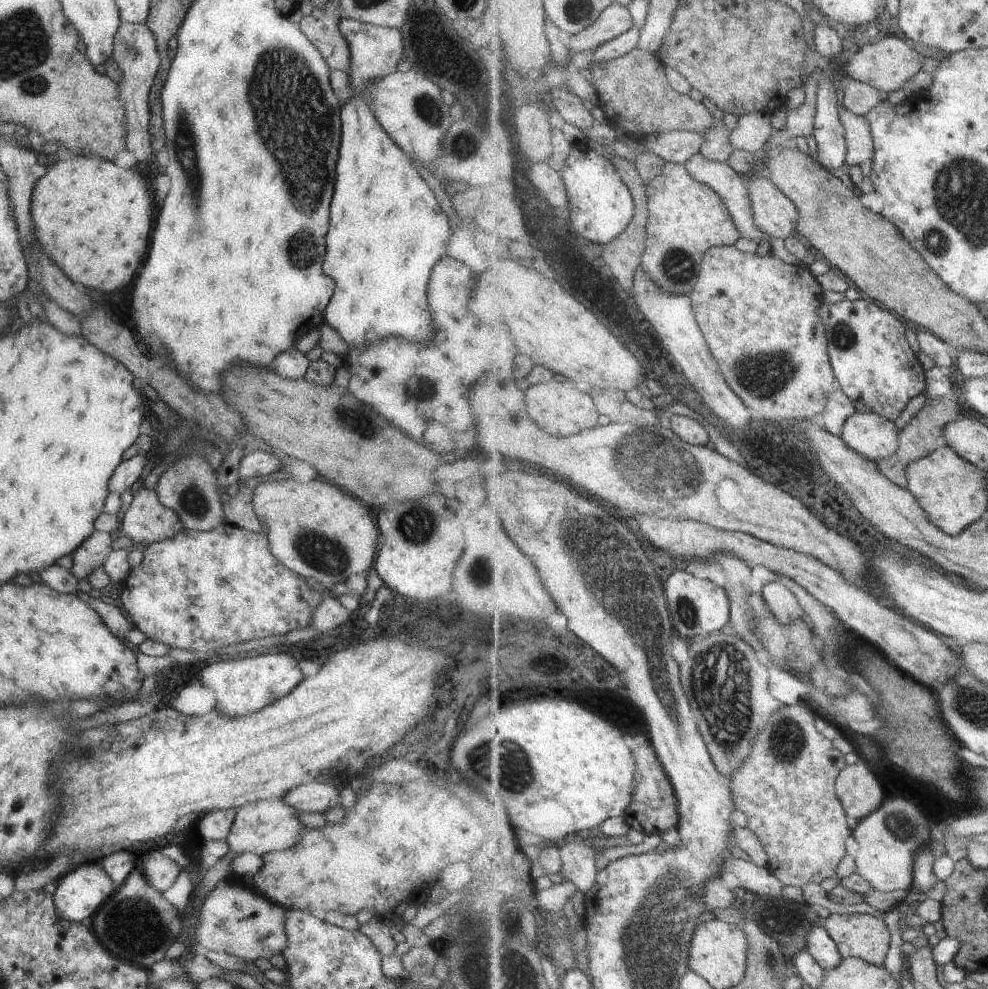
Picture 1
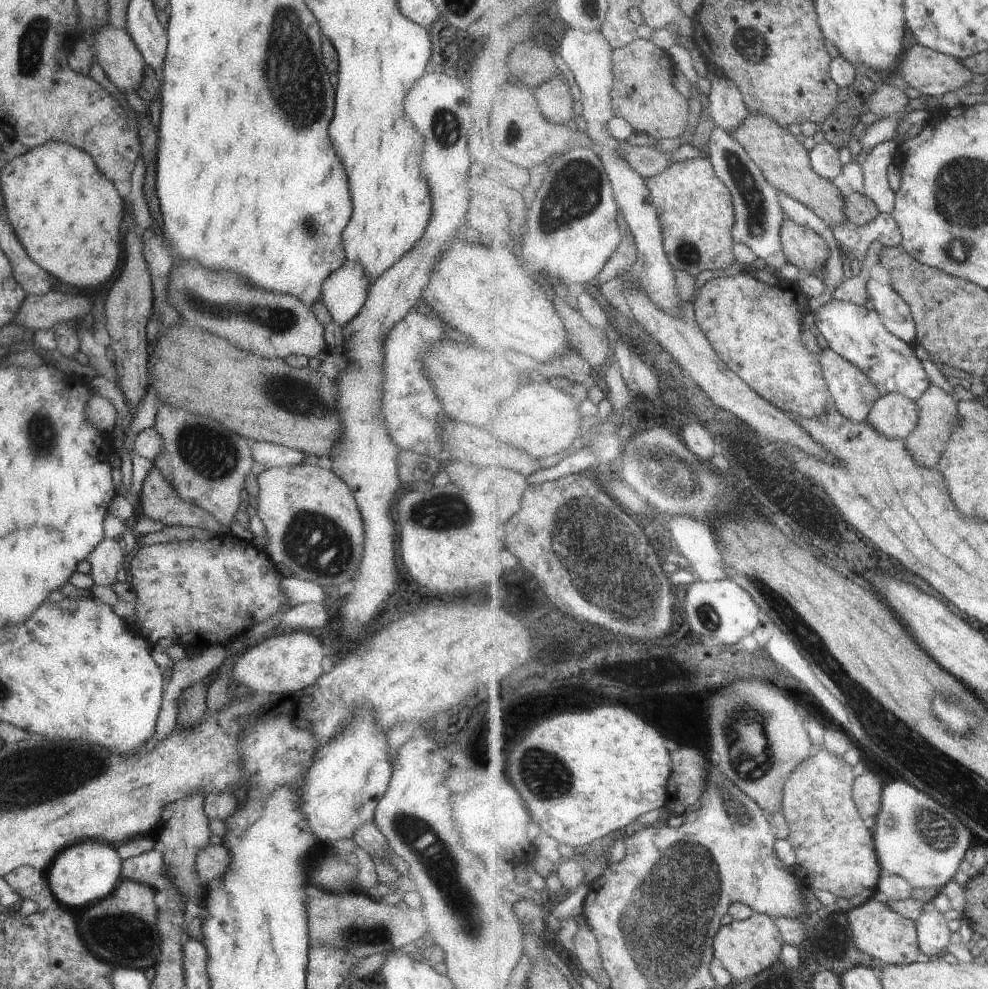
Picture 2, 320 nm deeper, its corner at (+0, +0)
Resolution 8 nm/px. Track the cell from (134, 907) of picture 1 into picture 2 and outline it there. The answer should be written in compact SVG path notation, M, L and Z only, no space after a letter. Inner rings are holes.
M121 879L107 896L87 905L76 920L76 930L84 946L97 958L114 967L144 971L154 967L160 954L156 928L158 908L153 902L156 889Z

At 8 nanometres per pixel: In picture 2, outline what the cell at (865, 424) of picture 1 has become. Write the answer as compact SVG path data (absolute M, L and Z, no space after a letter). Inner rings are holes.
M887 394L875 402L868 422L885 438L905 441L917 428L919 410L903 394Z

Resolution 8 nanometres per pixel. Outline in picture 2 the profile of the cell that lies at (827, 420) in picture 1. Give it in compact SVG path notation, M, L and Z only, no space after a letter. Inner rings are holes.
M831 348L822 350L820 356L836 408L851 421L868 421L875 402L881 397L877 388L857 366L849 364Z

